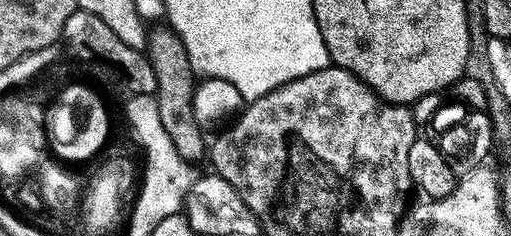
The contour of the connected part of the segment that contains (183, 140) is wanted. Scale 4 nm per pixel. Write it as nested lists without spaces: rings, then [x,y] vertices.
[[[159,23],[147,34],[147,47],[145,50],[149,63],[153,67],[153,75],[157,75],[157,87],[154,91],[155,102],[157,103],[157,115],[161,115],[161,127],[165,127],[165,135],[173,139],[173,147],[186,161],[196,162],[197,157],[205,153],[205,141],[203,145],[204,130],[194,115],[194,95],[197,86],[197,74],[195,68],[189,63],[189,51],[185,51],[185,43],[179,38],[178,33],[171,28],[170,24]]]

